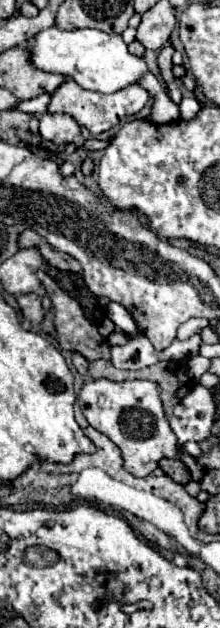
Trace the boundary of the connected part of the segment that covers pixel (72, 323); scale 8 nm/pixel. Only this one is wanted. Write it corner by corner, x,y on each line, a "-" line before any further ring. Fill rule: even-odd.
37,270
37,278
43,284
45,292
51,296
55,308
55,330
59,346
63,350
77,350
87,360
109,360
111,354
107,340
85,318
79,302
63,292
43,270

